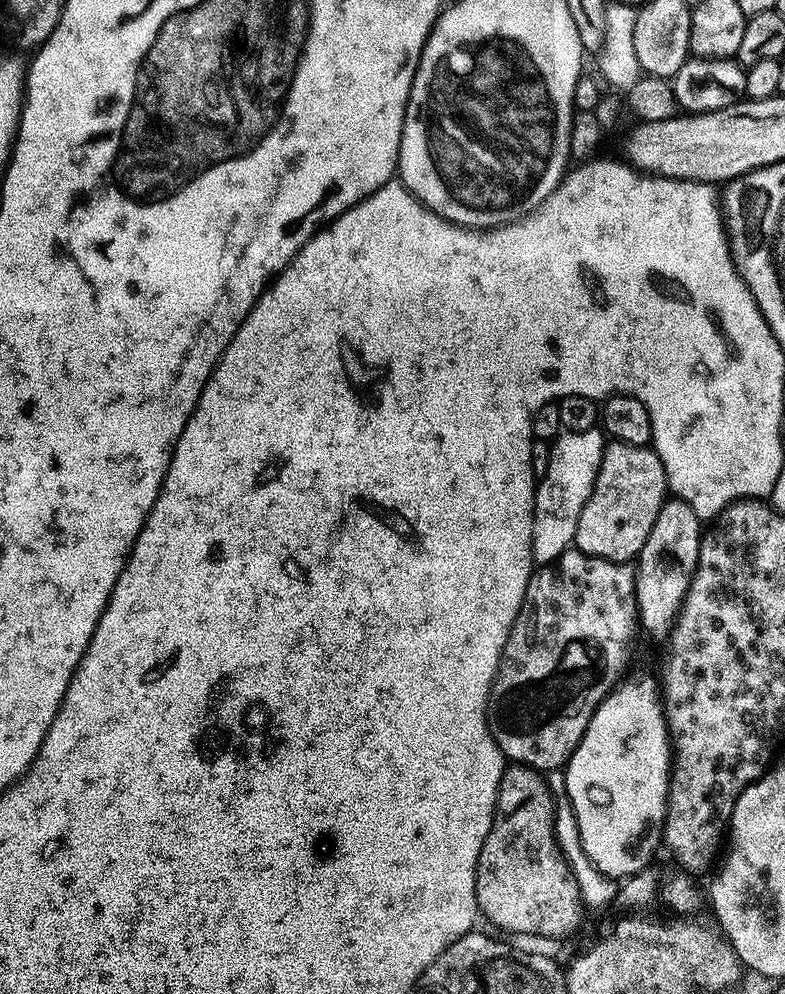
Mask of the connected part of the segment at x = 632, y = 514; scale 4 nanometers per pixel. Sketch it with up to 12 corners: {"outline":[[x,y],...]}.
{"outline":[[605,443],[596,520],[656,520],[668,479],[651,447]]}

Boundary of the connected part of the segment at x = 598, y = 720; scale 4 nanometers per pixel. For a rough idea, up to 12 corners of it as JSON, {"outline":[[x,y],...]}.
{"outline":[[648,688],[596,708],[563,769],[590,862],[653,863],[670,737]]}

